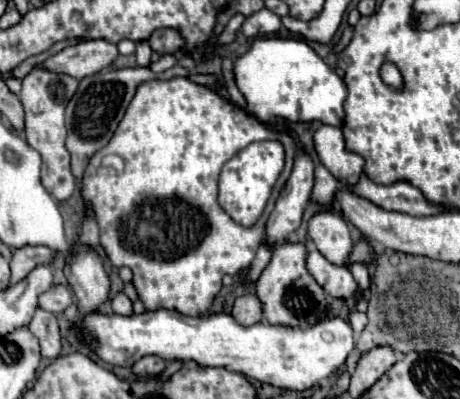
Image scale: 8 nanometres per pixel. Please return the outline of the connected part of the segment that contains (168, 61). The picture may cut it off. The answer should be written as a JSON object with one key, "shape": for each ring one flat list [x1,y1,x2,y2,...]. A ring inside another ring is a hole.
{"shape":[[162,55,158,61,154,61,154,63,150,65,150,69,156,71,156,73,160,73,160,71,166,71,166,69,170,69,170,67,174,67,174,65,176,65,176,57,174,57,174,55]]}

